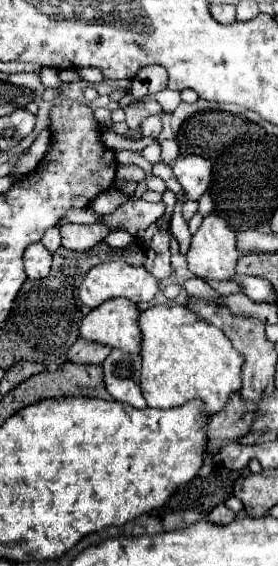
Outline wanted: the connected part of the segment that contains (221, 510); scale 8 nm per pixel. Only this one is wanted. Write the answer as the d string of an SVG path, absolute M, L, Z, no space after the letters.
M217 505L211 513L209 513L209 517L207 517L211 523L217 523L217 525L227 525L227 523L231 523L233 519L235 519L235 513L231 511L231 509L227 509L225 505Z

